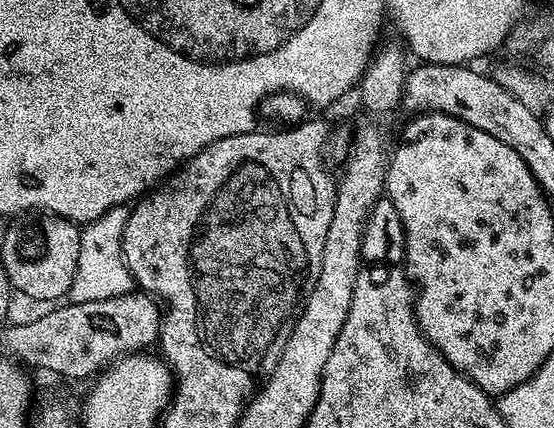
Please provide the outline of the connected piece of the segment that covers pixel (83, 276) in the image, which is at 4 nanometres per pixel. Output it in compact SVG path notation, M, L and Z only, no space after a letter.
M119 206L108 210L100 218L91 220L81 229L80 258L74 279L78 284L78 292L68 293L69 303L96 302L104 298L126 296L135 291L134 275L128 270L126 259L122 257L122 235L127 215L127 209Z

